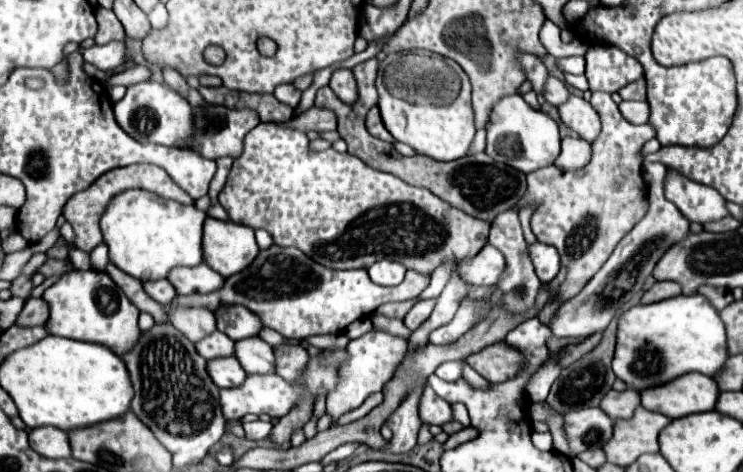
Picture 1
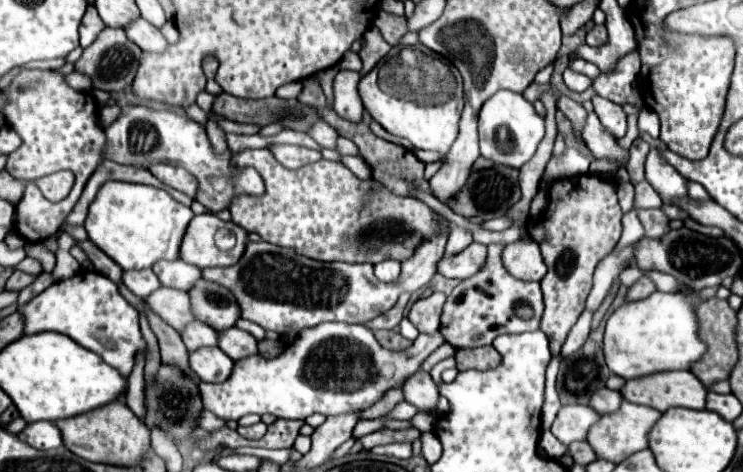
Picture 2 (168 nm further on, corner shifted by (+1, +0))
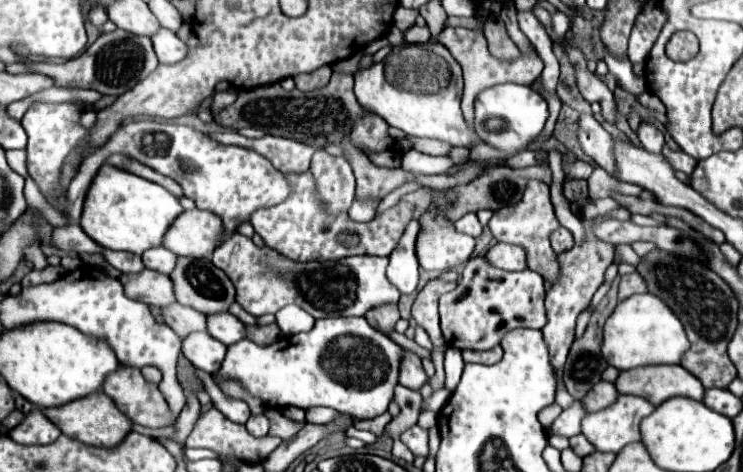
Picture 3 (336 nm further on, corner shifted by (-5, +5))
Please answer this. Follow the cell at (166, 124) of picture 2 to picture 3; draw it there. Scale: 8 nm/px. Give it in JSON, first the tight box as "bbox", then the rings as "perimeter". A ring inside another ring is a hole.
{"bbox":[61,121,291,241],"perimeter":[[[129,121],[121,125],[119,131],[97,153],[93,153],[87,161],[83,161],[79,173],[71,181],[67,189],[67,201],[61,209],[71,223],[79,221],[85,193],[95,173],[111,153],[129,155],[153,167],[155,171],[175,179],[183,187],[183,195],[195,201],[197,209],[211,211],[221,219],[225,241],[237,231],[241,223],[247,223],[257,209],[279,205],[291,193],[291,183],[271,165],[271,161],[267,161],[263,155],[255,153],[253,149],[215,143],[203,133],[185,125]]]}

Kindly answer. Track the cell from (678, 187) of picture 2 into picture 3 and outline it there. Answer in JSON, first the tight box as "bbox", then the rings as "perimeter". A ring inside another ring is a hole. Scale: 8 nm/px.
{"bbox":[637,121,665,153],"perimeter":[[[641,121],[639,129],[637,129],[637,137],[639,137],[641,145],[651,153],[661,153],[663,145],[665,145],[663,133],[655,125],[651,125],[649,121]]]}

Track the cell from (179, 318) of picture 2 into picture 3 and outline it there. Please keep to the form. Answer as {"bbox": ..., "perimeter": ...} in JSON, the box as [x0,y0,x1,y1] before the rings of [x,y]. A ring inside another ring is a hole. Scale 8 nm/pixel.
{"bbox":[119,269,175,305],"perimeter":[[[143,269],[143,273],[123,273],[119,275],[119,281],[127,293],[127,297],[147,303],[147,305],[169,305],[175,301],[173,285],[169,275],[163,275],[159,271]]]}

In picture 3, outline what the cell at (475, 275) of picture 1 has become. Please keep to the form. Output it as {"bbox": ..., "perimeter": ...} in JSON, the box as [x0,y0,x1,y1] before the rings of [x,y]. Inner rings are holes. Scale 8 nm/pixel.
{"bbox":[415,211,475,271],"perimeter":[[[425,211],[419,219],[415,255],[419,267],[427,271],[447,271],[469,261],[475,239],[457,231],[455,225],[439,215]]]}

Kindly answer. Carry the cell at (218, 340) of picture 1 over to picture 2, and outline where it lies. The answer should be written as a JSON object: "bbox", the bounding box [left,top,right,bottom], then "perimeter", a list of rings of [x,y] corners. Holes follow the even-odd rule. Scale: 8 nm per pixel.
{"bbox":[181,322,219,352],"perimeter":[[[193,322],[193,326],[187,326],[181,332],[181,338],[183,338],[185,346],[189,348],[189,352],[195,352],[205,346],[217,346],[217,342],[219,342],[217,332],[211,326],[205,326],[203,322]]]}

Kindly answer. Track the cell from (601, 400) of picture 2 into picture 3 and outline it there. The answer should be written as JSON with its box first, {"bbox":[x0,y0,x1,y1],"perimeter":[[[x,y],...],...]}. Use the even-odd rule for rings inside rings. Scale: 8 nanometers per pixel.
{"bbox":[581,381,619,413],"perimeter":[[[599,381],[597,385],[593,385],[593,389],[581,399],[583,407],[587,413],[593,413],[593,411],[599,411],[599,409],[605,409],[609,407],[611,403],[615,403],[615,399],[619,397],[617,389],[613,383],[609,381]]]}

